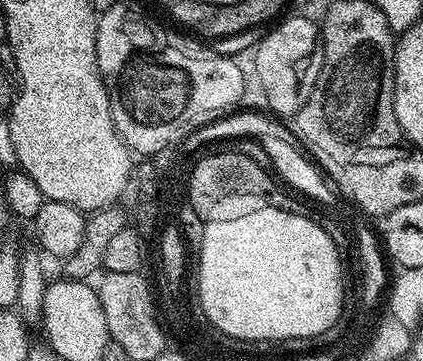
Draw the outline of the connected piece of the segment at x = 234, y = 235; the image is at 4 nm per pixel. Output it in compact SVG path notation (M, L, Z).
M264 205L259 212L252 212L251 218L238 218L238 220L225 220L221 225L212 227L205 235L203 246L203 277L198 281L198 291L205 314L211 314L214 322L219 322L222 330L231 330L231 334L243 334L246 338L275 338L282 343L287 338L315 338L318 339L326 330L338 320L342 310L344 274L343 265L339 260L337 248L333 240L326 235L322 225L303 214L294 214L294 209L278 210L272 206Z

